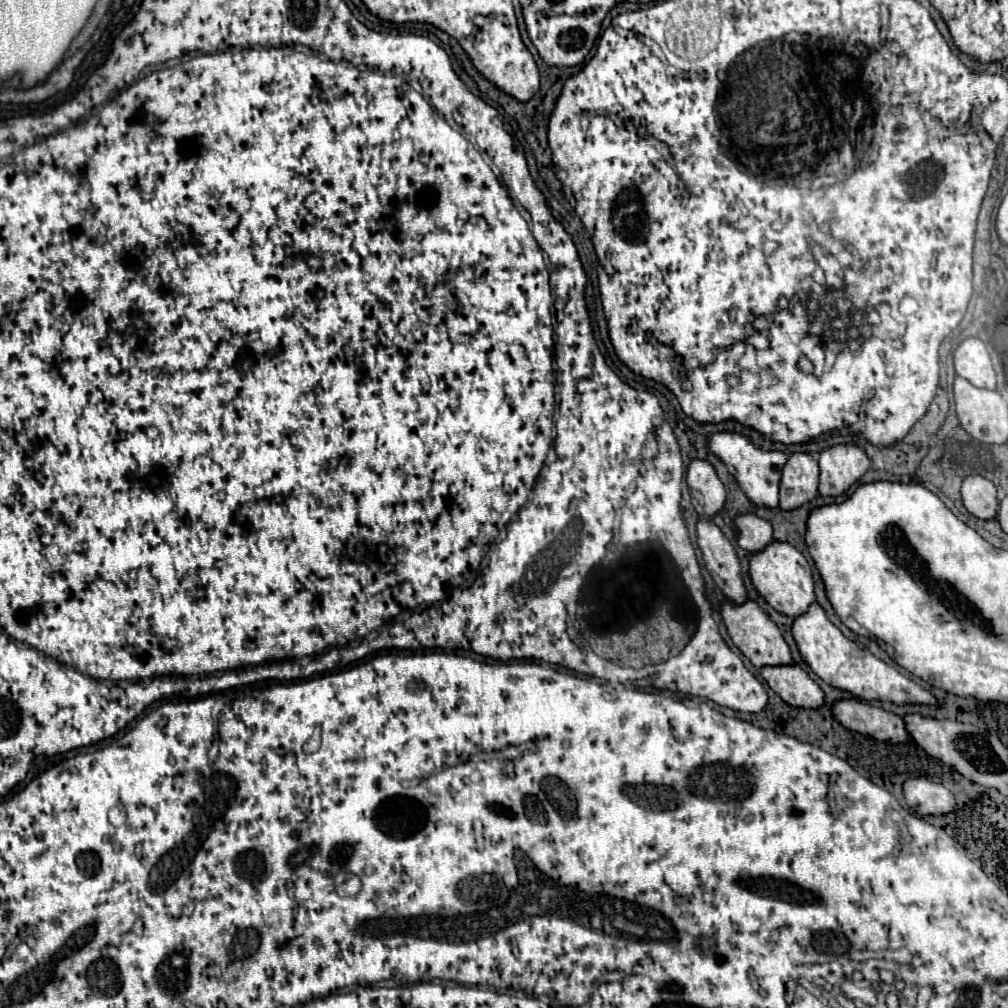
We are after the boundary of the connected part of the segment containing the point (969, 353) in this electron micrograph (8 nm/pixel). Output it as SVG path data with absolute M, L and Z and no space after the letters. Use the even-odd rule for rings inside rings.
M968 337L960 343L954 353L954 367L956 373L968 379L972 385L996 389L996 373L990 361L990 353L980 339Z

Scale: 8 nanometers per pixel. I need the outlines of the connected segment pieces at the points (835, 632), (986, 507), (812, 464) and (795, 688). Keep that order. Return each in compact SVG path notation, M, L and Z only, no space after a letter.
M812 603L812 607L794 619L794 627L792 627L794 639L798 643L798 649L804 657L804 661L812 667L812 671L828 685L850 693L856 699L862 701L890 701L896 705L930 705L930 707L938 707L938 699L926 691L924 687L920 687L916 681L912 681L910 677L904 677L900 671L896 671L894 667L886 665L884 661L880 661L878 657L874 657L868 649L860 649L856 647L854 641L846 639L842 635L842 631L826 617L824 609L818 603Z
M972 475L972 477L964 479L962 501L964 501L964 507L968 509L968 513L972 513L978 519L990 521L990 519L996 519L996 515L998 515L996 487L980 475Z
M794 453L782 469L780 509L796 509L816 497L818 491L818 461L808 453Z
M762 667L760 673L766 679L768 687L776 691L790 707L820 709L824 705L824 691L808 677L802 667Z

